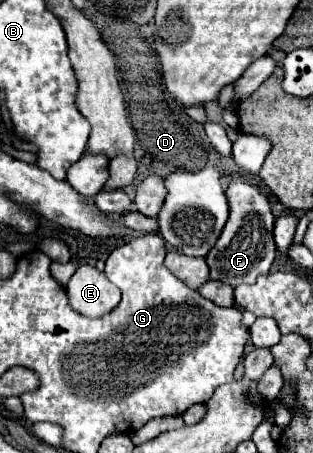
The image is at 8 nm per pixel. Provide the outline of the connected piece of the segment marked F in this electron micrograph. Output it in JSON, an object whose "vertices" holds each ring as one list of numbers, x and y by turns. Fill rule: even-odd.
{"vertices":[[230,183,226,197,230,203,230,219,214,249,210,249,210,253,206,255,206,263,210,267,210,279,238,287,242,283,254,283,258,275,266,275,270,271,270,265,276,257,276,245,272,237,274,215,270,211,268,199,250,183]]}

